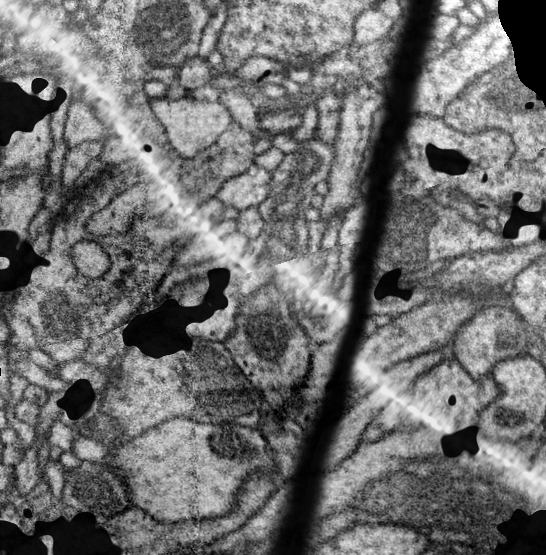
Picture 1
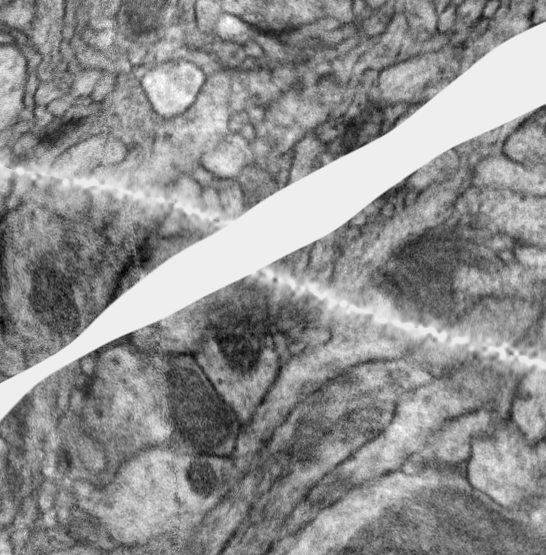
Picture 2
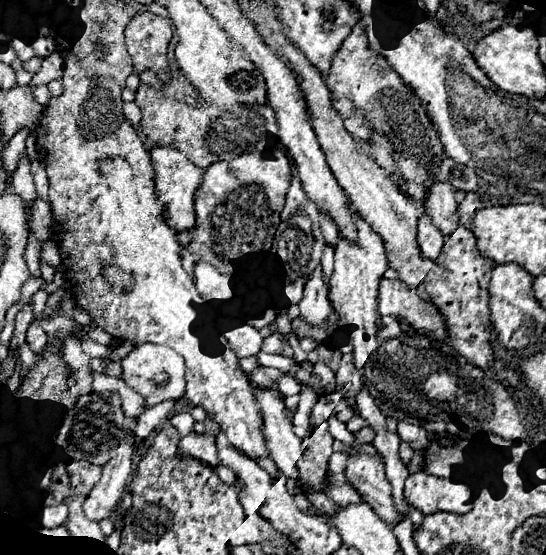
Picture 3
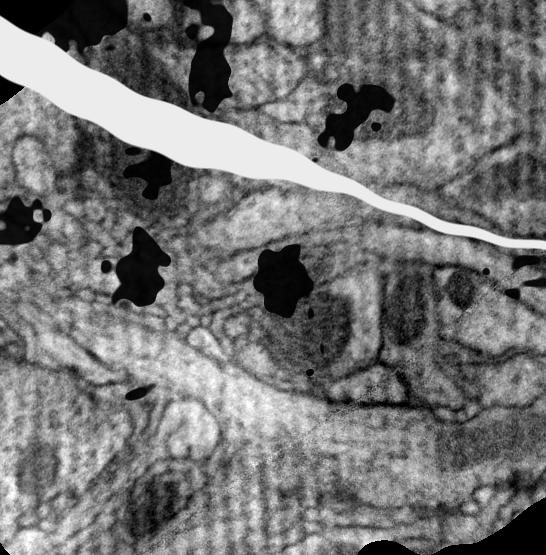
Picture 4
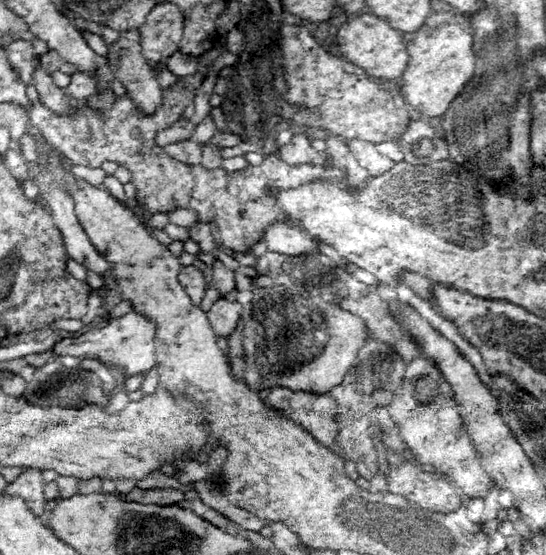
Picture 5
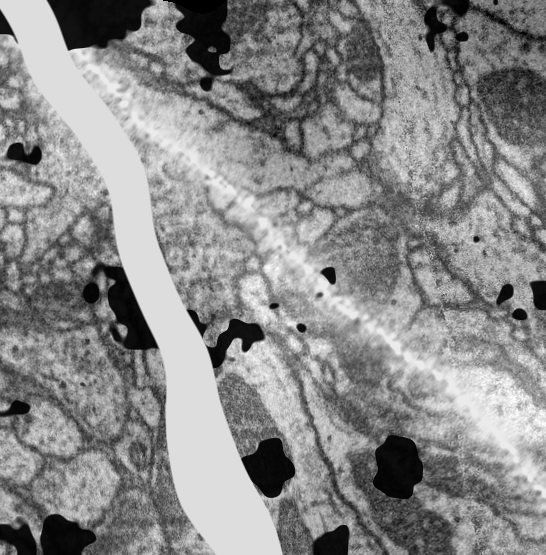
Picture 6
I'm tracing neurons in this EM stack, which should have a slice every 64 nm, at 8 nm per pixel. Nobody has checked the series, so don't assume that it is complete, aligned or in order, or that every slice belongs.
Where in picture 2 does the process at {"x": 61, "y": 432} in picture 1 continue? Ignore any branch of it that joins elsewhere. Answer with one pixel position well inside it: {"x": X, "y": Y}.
{"x": 64, "y": 483}

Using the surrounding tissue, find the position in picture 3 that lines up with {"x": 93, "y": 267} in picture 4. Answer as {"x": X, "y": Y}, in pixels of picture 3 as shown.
{"x": 323, "y": 457}

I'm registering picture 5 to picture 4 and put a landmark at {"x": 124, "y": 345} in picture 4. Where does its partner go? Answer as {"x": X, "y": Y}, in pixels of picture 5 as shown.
{"x": 119, "y": 244}

